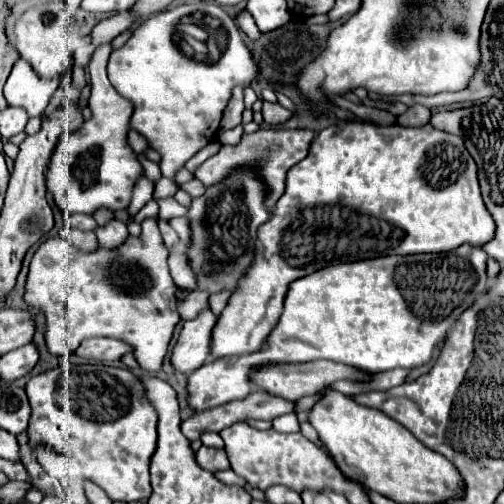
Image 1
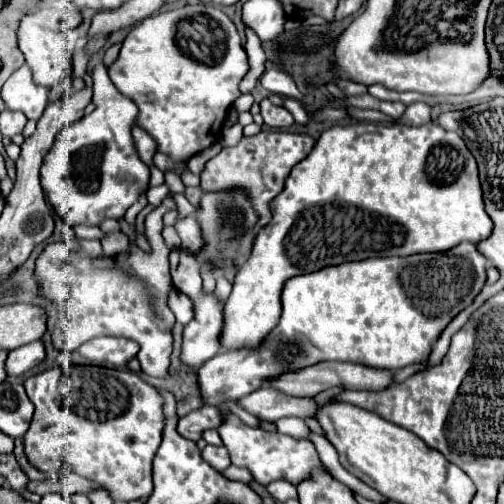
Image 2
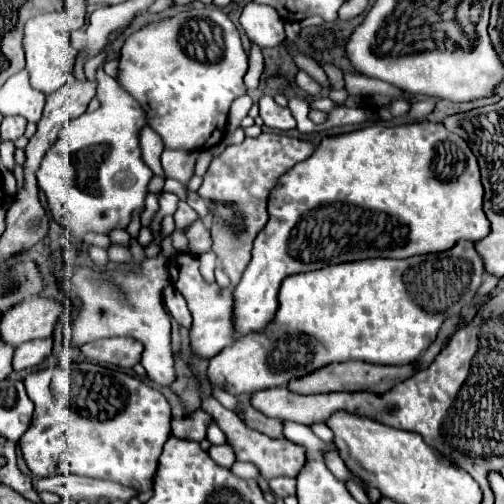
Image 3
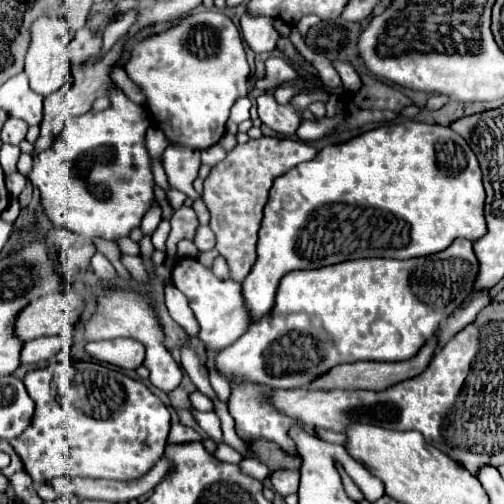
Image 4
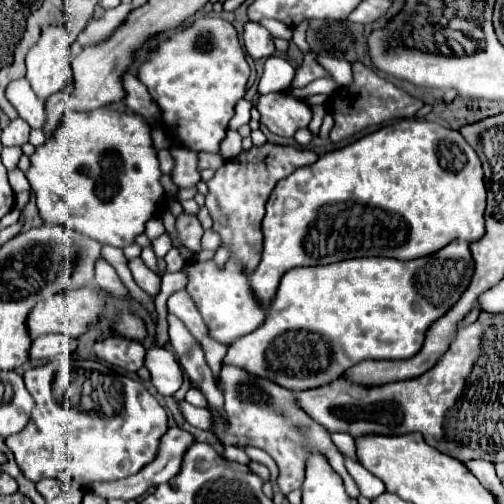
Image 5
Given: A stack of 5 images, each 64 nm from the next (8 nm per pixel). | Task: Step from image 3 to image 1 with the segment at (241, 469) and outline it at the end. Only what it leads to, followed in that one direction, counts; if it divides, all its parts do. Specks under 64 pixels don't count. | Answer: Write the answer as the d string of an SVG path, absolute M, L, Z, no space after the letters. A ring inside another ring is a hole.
M218 470L218 472L214 472L214 476L216 478L220 478L224 484L228 484L228 486L244 486L244 480L240 480L238 476L236 476L236 472L232 472L232 470Z

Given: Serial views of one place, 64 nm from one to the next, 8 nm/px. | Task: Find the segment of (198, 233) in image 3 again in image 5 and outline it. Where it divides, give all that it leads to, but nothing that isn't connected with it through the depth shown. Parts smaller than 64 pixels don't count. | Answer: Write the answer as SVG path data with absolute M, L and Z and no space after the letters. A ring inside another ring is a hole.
M206 230L202 236L202 248L204 250L218 250L218 246L220 246L220 236L216 236L216 232L212 232L212 230Z

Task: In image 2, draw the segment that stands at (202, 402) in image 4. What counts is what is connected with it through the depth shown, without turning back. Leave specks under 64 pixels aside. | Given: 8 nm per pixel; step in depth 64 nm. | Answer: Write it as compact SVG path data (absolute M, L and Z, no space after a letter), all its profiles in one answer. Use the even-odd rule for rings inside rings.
M230 412L226 414L226 420L220 426L218 434L230 454L232 464L238 468L246 468L252 474L252 480L262 486L268 486L274 480L286 480L298 486L300 482L310 480L314 470L328 472L314 444L306 438L294 438L294 436L286 436L280 432L264 432L262 428L250 428L236 414L230 414Z

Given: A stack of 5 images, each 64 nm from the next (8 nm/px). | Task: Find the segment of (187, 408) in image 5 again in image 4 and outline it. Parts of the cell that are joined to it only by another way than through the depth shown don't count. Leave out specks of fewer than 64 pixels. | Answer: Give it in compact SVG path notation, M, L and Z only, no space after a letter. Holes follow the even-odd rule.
M194 412L194 418L198 422L198 426L218 444L222 442L222 428L220 428L220 418L214 414L214 412Z

